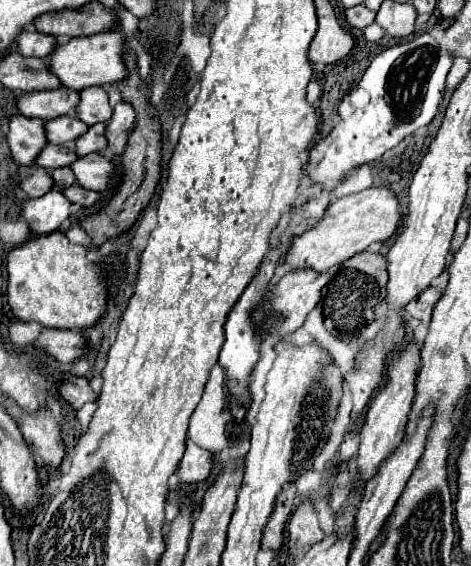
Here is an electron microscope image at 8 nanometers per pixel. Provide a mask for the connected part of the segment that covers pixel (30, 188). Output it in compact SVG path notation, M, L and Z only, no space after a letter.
M39 165L19 167L19 175L21 175L21 189L33 199L43 197L45 193L49 193L53 189L51 173Z

